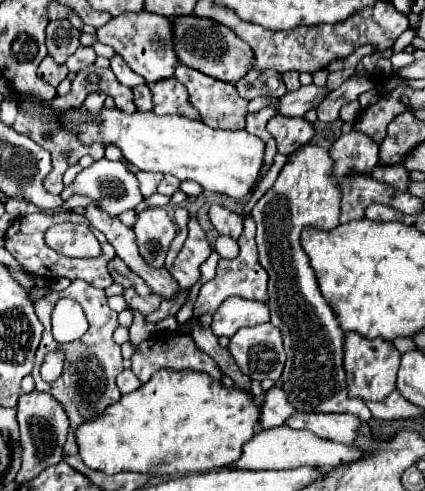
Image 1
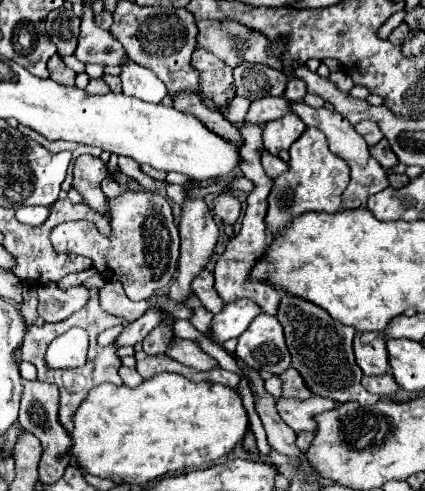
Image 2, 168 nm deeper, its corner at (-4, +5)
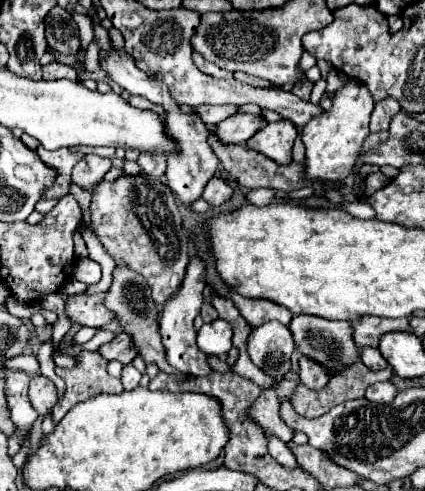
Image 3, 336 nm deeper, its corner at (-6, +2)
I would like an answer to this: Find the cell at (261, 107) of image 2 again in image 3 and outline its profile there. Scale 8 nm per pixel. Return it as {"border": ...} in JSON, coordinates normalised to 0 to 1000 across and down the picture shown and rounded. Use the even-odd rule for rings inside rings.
{"border":[[[546,234],[527,246],[518,246],[504,259],[508,279],[518,291],[579,291],[612,259],[621,255],[621,242],[607,242],[602,234]]]}

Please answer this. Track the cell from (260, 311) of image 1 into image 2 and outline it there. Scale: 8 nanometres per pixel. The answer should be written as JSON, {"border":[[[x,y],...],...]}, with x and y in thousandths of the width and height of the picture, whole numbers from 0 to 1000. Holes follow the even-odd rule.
{"border":[[[555,611],[532,619],[522,635],[499,648],[499,692],[508,701],[527,701],[541,688],[560,688],[607,640],[616,640],[616,631],[593,611]]]}

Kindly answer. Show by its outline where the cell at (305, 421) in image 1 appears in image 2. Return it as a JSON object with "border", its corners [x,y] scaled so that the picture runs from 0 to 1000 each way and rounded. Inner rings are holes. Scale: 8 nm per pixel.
{"border":[[[734,807],[725,815],[678,815],[678,811],[654,811],[649,815],[654,827],[654,843],[659,851],[692,876],[692,880],[711,880],[711,876],[744,876],[748,859],[739,855],[744,843],[786,835],[795,823],[767,811],[748,811]]]}

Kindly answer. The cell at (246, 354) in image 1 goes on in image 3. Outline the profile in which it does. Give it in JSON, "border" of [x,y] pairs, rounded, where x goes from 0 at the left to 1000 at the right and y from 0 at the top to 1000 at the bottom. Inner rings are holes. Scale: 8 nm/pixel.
{"border":[[[631,654],[602,666],[584,690],[588,731],[640,768],[668,768],[682,752],[682,723],[692,715],[692,690],[673,662]]]}

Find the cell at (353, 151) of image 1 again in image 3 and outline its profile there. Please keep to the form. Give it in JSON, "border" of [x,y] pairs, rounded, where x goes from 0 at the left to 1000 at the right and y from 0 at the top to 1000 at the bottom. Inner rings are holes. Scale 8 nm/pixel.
{"border":[[[913,198],[885,210],[880,226],[875,226],[875,242],[871,242],[871,267],[908,267],[918,255],[918,242],[941,226],[941,210],[932,210],[932,202]]]}

